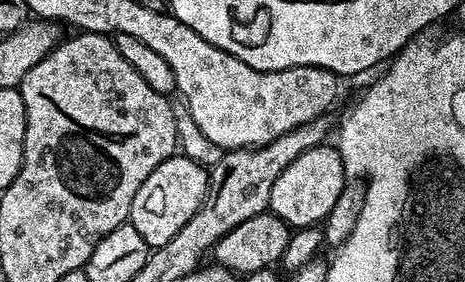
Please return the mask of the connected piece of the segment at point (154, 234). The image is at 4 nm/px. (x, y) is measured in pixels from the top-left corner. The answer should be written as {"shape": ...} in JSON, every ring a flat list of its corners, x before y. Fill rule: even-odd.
{"shape":[[175,155,164,159,164,163,160,163,160,167,156,167,156,171,152,171,152,175,140,183,136,199,132,199,129,224,134,225,140,235,144,235,151,247,168,243,168,239,172,239,172,235,176,235,176,231,180,231,180,227,184,227,184,223,196,215,206,197,207,184,207,170,202,170,192,158]]}

